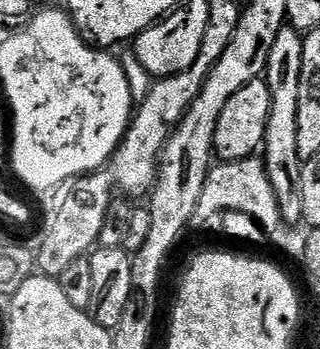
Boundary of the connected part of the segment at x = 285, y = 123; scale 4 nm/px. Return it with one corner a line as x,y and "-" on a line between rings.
288,24
282,32
278,32
278,40
270,50
266,81
270,88
272,103
270,116
267,118
266,136
262,147
264,166
270,177
271,187
278,198
279,210
283,220
289,226
303,221
302,212
302,180
303,163
298,156
298,96
302,84
302,68
304,67
304,38
301,31

